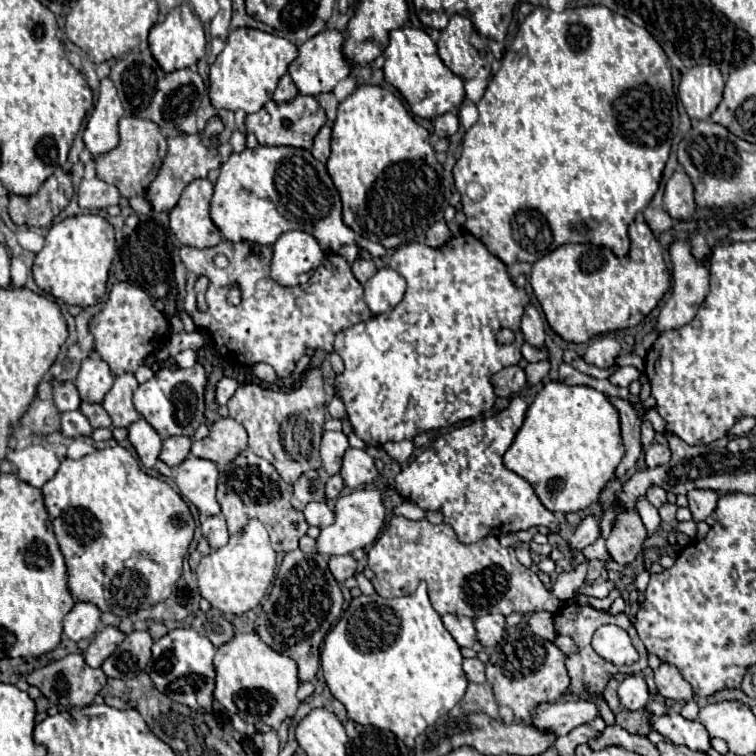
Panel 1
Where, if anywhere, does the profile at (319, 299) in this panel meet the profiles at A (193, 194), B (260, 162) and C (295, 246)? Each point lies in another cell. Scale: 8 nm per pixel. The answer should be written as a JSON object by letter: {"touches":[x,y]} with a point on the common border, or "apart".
{"A":{"touches":[201,248]},"B":{"touches":[248,240]},"C":{"touches":[282,284]}}

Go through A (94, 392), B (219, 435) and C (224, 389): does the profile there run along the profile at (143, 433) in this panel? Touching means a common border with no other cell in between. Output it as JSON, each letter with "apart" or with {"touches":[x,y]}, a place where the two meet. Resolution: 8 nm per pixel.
{"A":"apart","B":"apart","C":"apart"}

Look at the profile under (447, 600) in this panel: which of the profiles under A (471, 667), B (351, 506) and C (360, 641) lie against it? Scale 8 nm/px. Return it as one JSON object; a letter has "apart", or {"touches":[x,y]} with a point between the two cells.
{"A":"apart","B":{"touches":[378,538]},"C":{"touches":[413,591]}}

